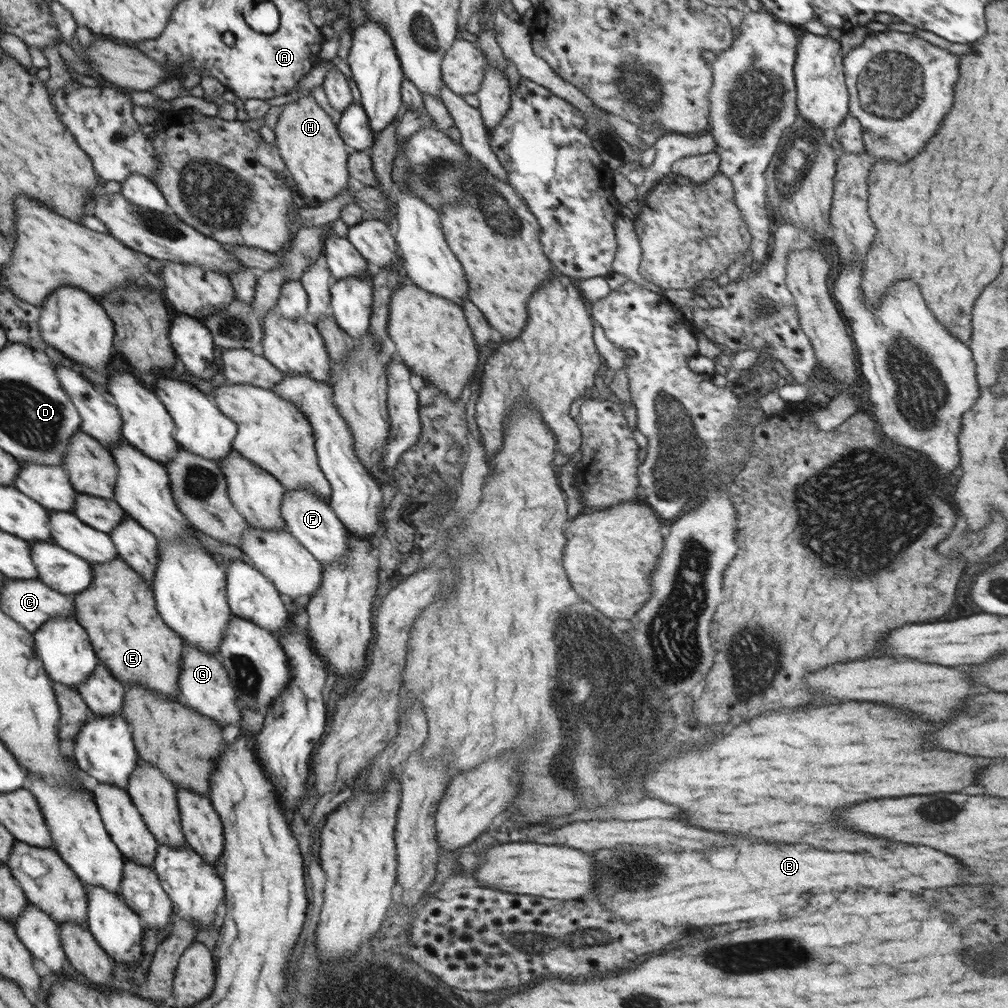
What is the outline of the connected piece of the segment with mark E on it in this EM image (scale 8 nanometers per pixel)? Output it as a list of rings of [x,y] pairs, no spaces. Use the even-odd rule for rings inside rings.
[[[114,558],[108,563],[90,565],[93,572],[91,585],[73,596],[76,610],[74,617],[87,629],[91,645],[100,662],[104,663],[125,687],[136,682],[164,694],[168,700],[182,701],[178,680],[182,674],[186,643],[175,630],[172,630],[172,627],[164,622],[155,602],[154,589],[148,580],[121,558]]]

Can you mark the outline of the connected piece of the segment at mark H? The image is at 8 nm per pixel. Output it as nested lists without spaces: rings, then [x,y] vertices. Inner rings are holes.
[[[302,95],[284,105],[273,131],[276,135],[275,145],[287,164],[287,170],[296,181],[297,190],[306,198],[324,202],[336,198],[348,188],[349,148],[332,118],[312,95]]]

